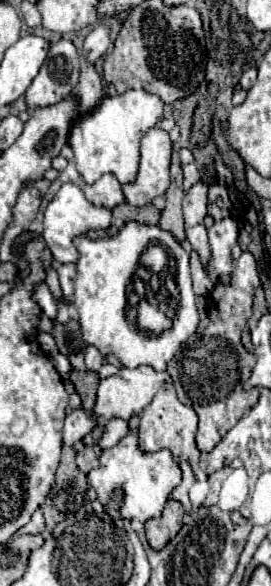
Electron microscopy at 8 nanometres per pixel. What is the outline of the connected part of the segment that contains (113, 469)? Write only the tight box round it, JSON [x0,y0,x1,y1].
[87,430,181,522]

